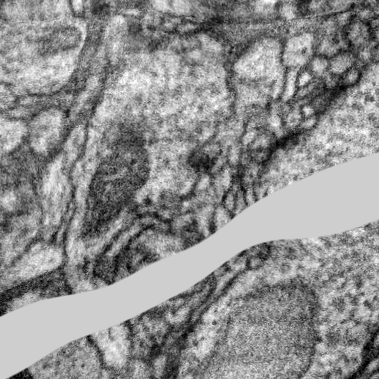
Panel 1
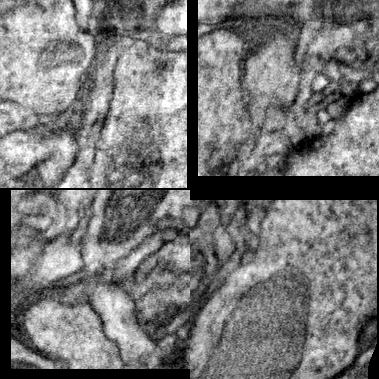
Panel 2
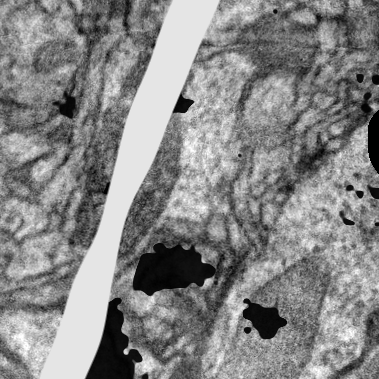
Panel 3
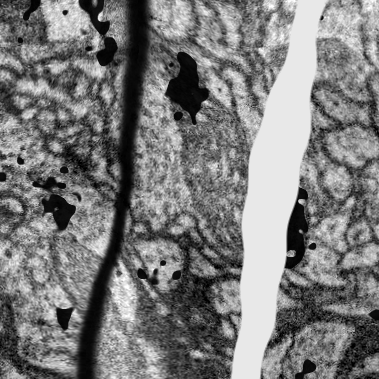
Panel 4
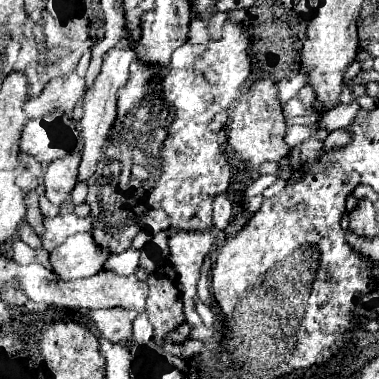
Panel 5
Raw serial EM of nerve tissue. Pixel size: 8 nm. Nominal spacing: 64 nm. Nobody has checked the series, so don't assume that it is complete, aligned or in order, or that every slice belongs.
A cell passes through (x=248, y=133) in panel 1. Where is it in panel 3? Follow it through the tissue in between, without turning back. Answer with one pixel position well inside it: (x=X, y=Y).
(x=312, y=117)

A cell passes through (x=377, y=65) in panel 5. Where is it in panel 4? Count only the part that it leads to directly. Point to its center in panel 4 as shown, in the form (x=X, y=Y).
(x=2, y=58)

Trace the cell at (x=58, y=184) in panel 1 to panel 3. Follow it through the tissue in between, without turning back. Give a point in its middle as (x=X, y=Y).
(x=64, y=182)

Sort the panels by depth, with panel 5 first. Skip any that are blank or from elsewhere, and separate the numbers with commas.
5, 4, 3, 2, 1

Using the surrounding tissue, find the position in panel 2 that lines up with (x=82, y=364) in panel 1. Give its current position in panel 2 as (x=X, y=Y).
(x=84, y=332)

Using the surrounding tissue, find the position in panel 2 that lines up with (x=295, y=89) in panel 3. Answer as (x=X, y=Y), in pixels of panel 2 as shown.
(x=288, y=69)

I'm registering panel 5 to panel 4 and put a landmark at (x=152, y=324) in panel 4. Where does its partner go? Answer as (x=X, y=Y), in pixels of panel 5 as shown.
(x=204, y=323)

